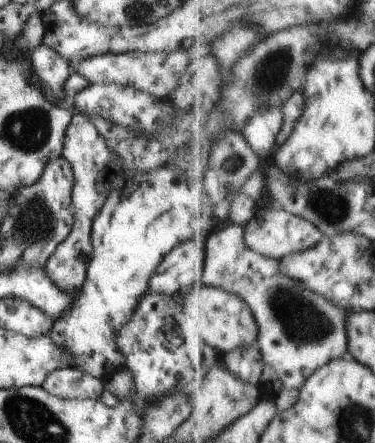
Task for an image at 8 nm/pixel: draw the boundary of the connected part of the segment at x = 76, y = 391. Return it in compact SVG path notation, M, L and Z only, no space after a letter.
M75 367L52 370L40 384L50 394L62 399L99 399L104 389L99 379L83 374Z

